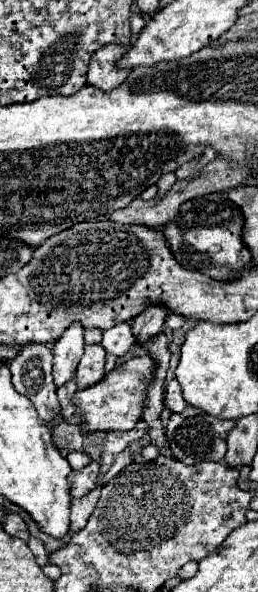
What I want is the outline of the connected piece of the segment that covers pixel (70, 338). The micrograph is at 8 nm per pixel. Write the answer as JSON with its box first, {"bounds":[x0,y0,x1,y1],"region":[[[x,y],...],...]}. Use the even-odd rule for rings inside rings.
{"bounds":[53,323,83,385],"region":[[[71,323],[67,331],[57,339],[53,345],[53,379],[55,385],[63,385],[67,379],[73,377],[73,371],[77,369],[77,363],[83,355],[83,325]]]}

